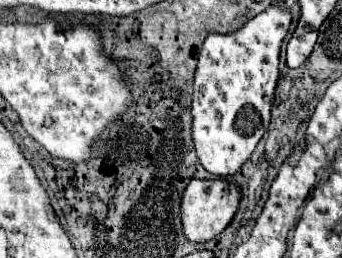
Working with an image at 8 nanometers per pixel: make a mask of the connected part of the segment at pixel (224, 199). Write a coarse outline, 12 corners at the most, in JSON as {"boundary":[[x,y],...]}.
{"boundary":[[192,180],[182,196],[184,234],[218,236],[234,218],[240,186]]}

